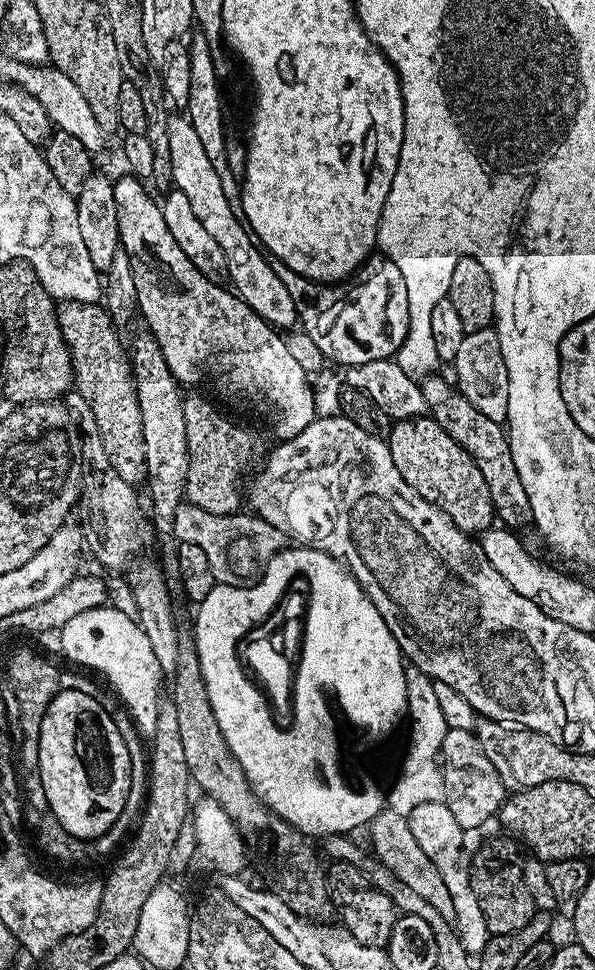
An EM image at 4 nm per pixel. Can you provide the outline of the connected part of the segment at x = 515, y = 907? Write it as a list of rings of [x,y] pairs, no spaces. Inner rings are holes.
[[[503,835],[486,841],[470,856],[474,898],[478,898],[478,910],[482,910],[482,918],[486,918],[488,923],[489,936],[514,934],[522,930],[522,926],[529,924],[538,912],[534,898],[526,887],[525,853],[511,835]]]

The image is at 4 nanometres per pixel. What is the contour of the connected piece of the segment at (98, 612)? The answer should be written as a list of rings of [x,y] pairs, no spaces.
[[[105,606],[75,614],[58,632],[60,648],[76,664],[85,664],[104,674],[128,706],[127,711],[139,733],[156,731],[156,712],[160,709],[160,680],[162,673],[150,638],[140,629],[139,623],[120,608]]]

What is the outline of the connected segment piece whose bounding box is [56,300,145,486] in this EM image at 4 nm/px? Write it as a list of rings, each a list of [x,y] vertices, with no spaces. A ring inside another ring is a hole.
[[[70,300],[59,305],[56,313],[58,326],[62,330],[62,338],[70,350],[72,359],[72,376],[75,391],[90,406],[90,414],[94,414],[98,442],[106,446],[106,454],[110,458],[110,466],[118,470],[118,478],[126,478],[133,486],[145,479],[142,414],[136,397],[136,386],[133,384],[132,366],[126,344],[120,341],[117,325],[114,323],[107,307],[99,303],[83,304]]]

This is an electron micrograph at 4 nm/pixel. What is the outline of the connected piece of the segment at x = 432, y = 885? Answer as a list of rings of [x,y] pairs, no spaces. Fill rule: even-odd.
[[[385,807],[372,819],[370,822],[371,828],[373,848],[371,848],[371,851],[376,859],[381,864],[385,864],[399,880],[406,882],[406,886],[410,886],[410,890],[414,890],[414,894],[426,898],[426,902],[430,902],[430,906],[437,908],[443,917],[449,920],[453,919],[453,899],[450,898],[446,882],[442,880],[442,874],[438,872],[438,866],[426,856],[426,850],[422,850],[422,846],[418,846],[414,834],[410,834],[408,817],[402,814],[394,814],[392,808]]]

